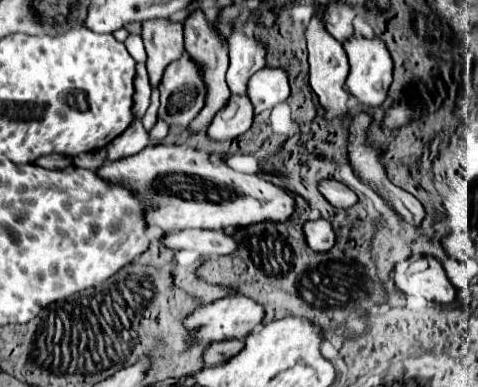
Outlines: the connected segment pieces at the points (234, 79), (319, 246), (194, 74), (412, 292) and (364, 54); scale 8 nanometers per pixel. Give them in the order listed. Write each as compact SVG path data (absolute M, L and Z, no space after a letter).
M234 31L228 39L230 49L230 67L226 73L228 87L232 95L246 95L246 85L250 75L262 69L264 63L264 45L258 39L248 37L244 31Z
M324 219L306 221L304 223L304 235L306 235L308 247L314 249L314 251L328 251L334 245L332 225Z
M182 55L178 61L166 67L158 89L160 117L168 125L188 127L204 107L206 89L202 83L200 67L188 55Z
M414 255L394 265L392 279L396 289L410 297L426 297L436 303L452 303L456 287L448 281L442 263L436 257Z
M376 37L372 39L350 39L344 43L344 49L348 53L350 61L350 75L346 79L346 89L350 95L354 95L364 107L380 107L382 101L388 97L388 89L392 83L392 59L386 51L384 43Z

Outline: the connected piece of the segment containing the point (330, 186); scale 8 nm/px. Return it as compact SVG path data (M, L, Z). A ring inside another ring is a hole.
M324 179L318 189L334 207L340 207L340 209L348 209L358 201L356 193L336 179Z

